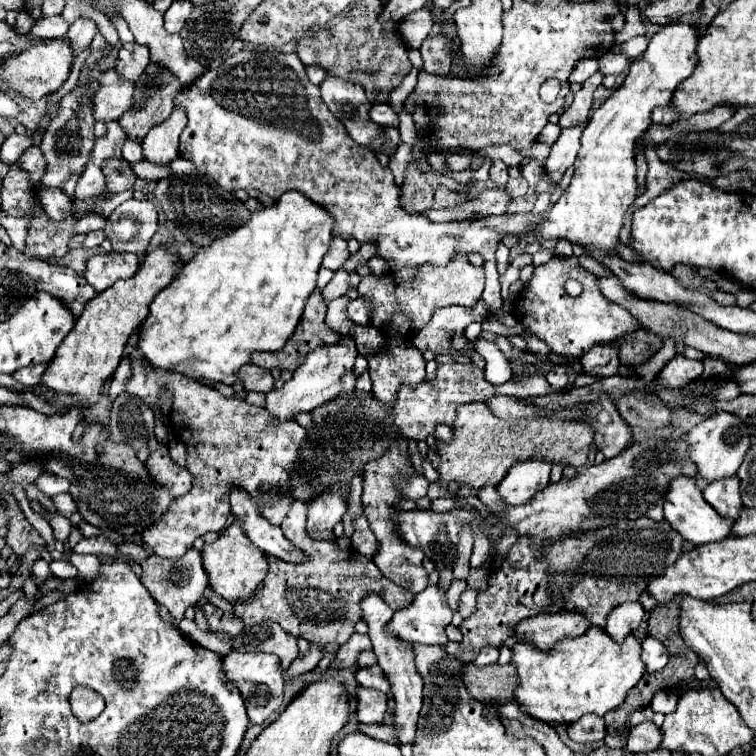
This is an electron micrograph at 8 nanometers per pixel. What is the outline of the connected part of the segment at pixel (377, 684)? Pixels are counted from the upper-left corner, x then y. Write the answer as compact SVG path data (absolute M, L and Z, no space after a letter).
M378 665L358 667L356 671L358 671L356 681L358 681L360 687L370 687L370 689L376 689L376 691L382 691L382 693L388 693L388 691L390 691L388 679L384 677L384 673L380 671Z

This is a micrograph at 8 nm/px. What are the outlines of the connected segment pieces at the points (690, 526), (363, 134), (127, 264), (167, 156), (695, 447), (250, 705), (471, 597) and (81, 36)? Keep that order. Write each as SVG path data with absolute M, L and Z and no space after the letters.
M684 475L672 479L672 483L668 485L668 491L666 491L666 497L664 497L664 517L686 541L692 541L696 545L710 543L710 541L722 541L722 539L730 537L730 531L732 531L732 525L734 525L734 521L720 517L704 501L700 489L694 483L694 477L684 477Z
M326 75L326 79L320 83L320 91L322 91L322 101L336 115L336 119L344 123L348 135L356 143L368 147L370 141L376 137L382 137L386 141L380 125L372 123L368 117L372 103L368 103L364 87L344 81L340 77Z
M100 253L86 263L86 279L100 293L112 287L118 279L130 279L138 269L138 257L132 253Z
M176 107L164 123L152 127L152 131L148 131L148 135L144 137L142 141L144 159L154 165L166 165L174 161L178 157L178 137L184 125L186 113L180 107Z
M716 413L716 415L706 417L704 421L700 421L696 427L688 431L686 441L688 441L690 461L696 465L698 475L704 477L708 483L726 479L726 477L734 477L750 447L746 425L742 423L740 417L732 413Z
M230 651L222 659L222 669L224 677L236 685L240 691L248 717L252 723L260 725L264 723L278 707L282 705L282 689L284 689L284 677L282 677L282 667L280 659L276 655L268 653L242 653L242 651Z
M466 589L462 593L462 597L460 597L460 609L458 609L460 615L462 615L462 619L468 619L472 615L474 607L476 607L476 591Z
M76 19L66 31L66 35L62 35L62 39L72 47L74 55L78 55L92 43L92 37L96 33L98 33L98 27L92 19Z

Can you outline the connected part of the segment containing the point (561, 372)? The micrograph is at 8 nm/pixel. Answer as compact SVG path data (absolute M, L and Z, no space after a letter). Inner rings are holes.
M556 365L548 375L546 375L550 387L554 391L562 391L566 387L566 381L568 381L568 375L566 375L566 367L564 365Z

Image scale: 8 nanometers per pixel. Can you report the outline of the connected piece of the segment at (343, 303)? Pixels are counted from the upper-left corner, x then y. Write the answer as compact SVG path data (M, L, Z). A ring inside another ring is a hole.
M342 295L334 301L328 303L328 311L326 311L326 325L332 327L334 331L342 333L342 335L348 335L348 329L354 325L354 321L348 319L348 303L350 303L350 297L348 295Z

